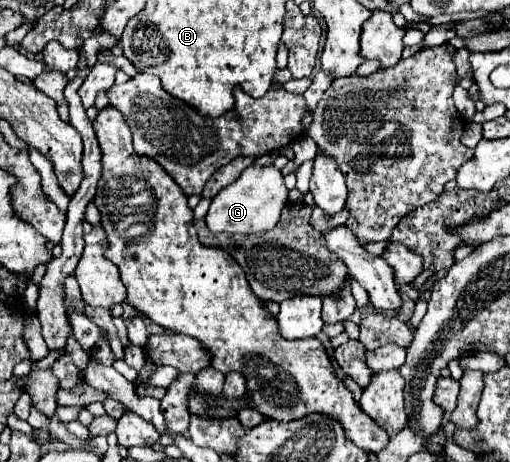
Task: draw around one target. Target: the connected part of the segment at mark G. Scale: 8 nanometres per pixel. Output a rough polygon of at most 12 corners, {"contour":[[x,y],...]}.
{"contour":[[248,166],[206,214],[218,234],[266,232],[288,202],[276,166]]}

